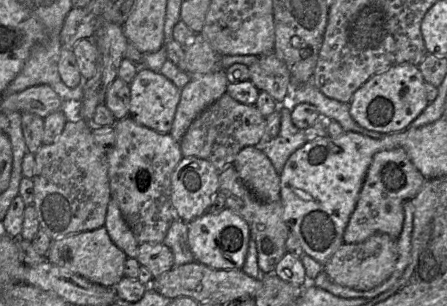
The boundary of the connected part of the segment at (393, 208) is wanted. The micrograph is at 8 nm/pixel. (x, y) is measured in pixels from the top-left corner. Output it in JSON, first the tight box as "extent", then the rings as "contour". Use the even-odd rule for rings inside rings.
{"extent":[343,148,426,243],"contour":[[[403,148],[377,152],[367,170],[356,207],[344,230],[343,242],[360,243],[378,233],[398,239],[404,222],[403,204],[416,196],[425,181],[426,178],[414,166]]]}

